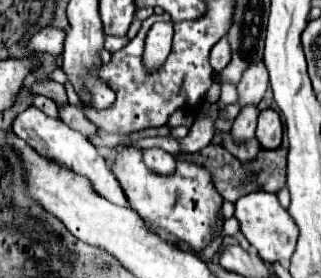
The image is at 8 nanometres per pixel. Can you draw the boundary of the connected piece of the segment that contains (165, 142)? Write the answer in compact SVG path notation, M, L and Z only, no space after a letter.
M171 136L144 138L136 142L132 142L131 140L122 142L122 145L129 144L132 144L140 149L160 147L172 155L177 155L181 152L179 144Z

